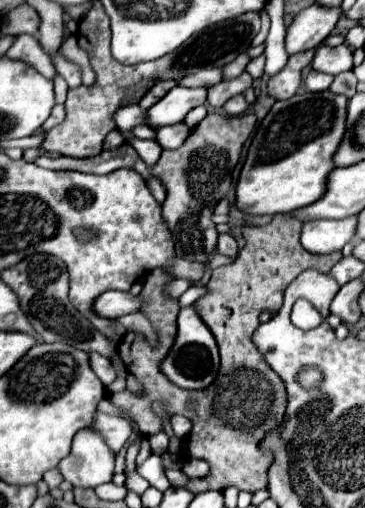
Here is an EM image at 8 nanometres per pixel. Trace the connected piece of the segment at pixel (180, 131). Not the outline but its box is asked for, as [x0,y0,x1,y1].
[156,123,192,149]

